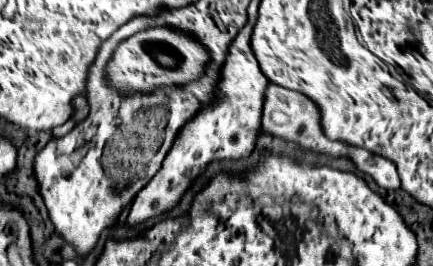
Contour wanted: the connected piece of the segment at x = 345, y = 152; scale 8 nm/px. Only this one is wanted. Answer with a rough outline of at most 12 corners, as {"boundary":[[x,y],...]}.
{"boundary":[[268,88],[262,128],[330,158],[352,146],[326,138],[320,108],[304,94]]}

